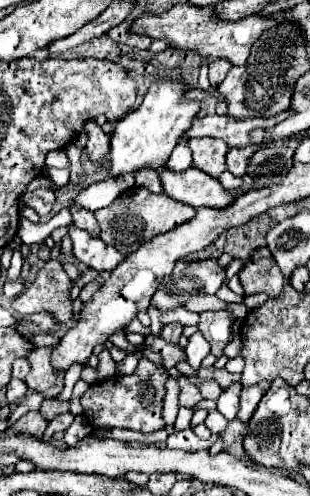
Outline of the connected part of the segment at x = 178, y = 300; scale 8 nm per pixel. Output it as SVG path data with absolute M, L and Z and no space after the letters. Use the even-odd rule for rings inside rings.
M216 258L188 262L178 260L174 266L174 274L166 276L158 286L152 302L162 310L174 310L182 306L196 292L216 294L226 278L226 268L218 266Z

